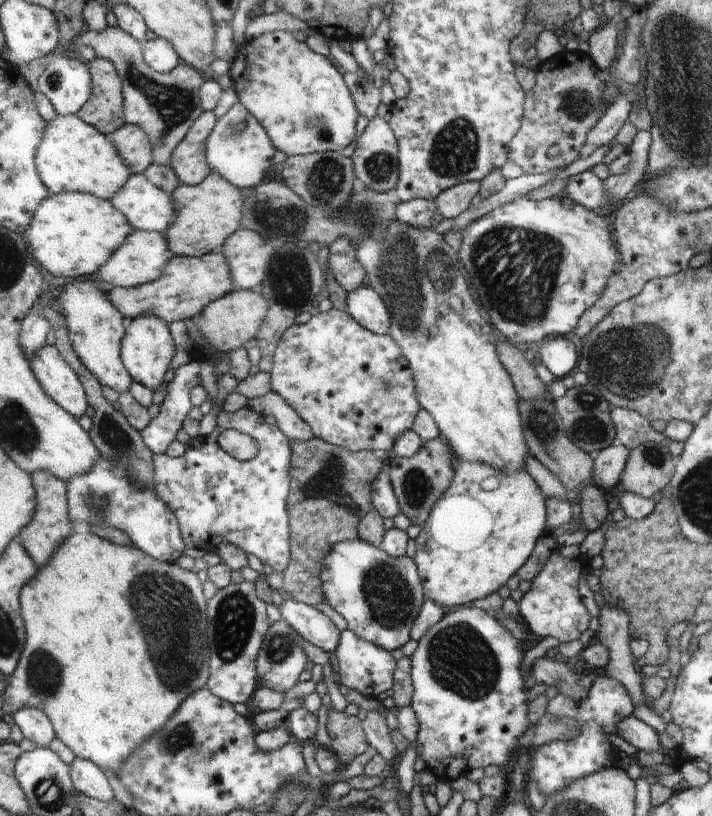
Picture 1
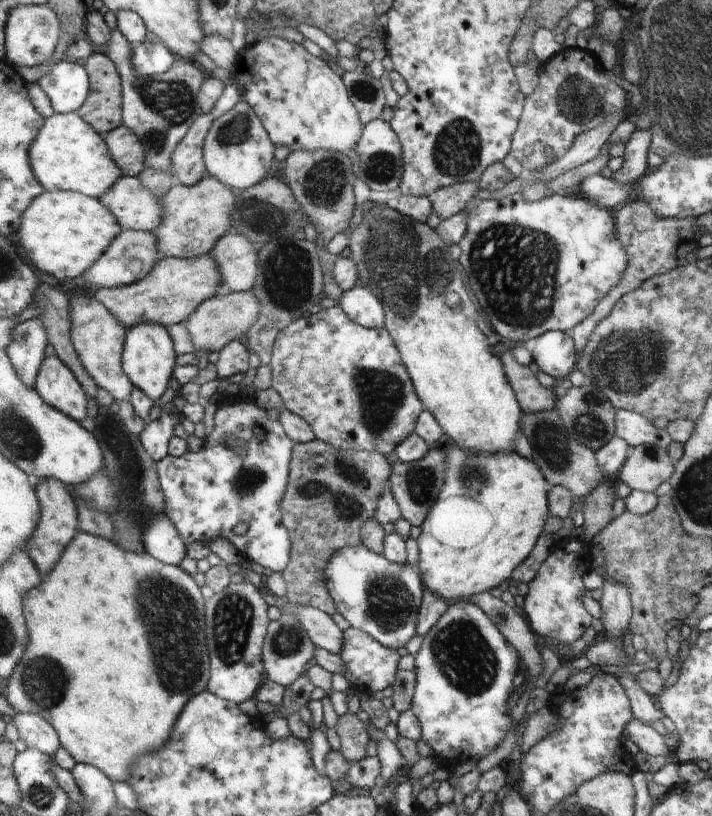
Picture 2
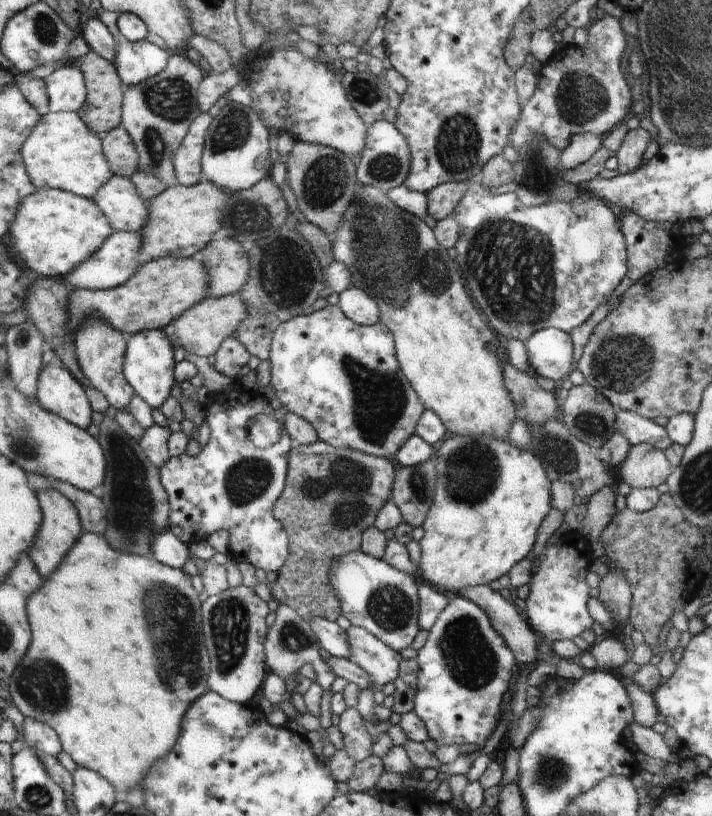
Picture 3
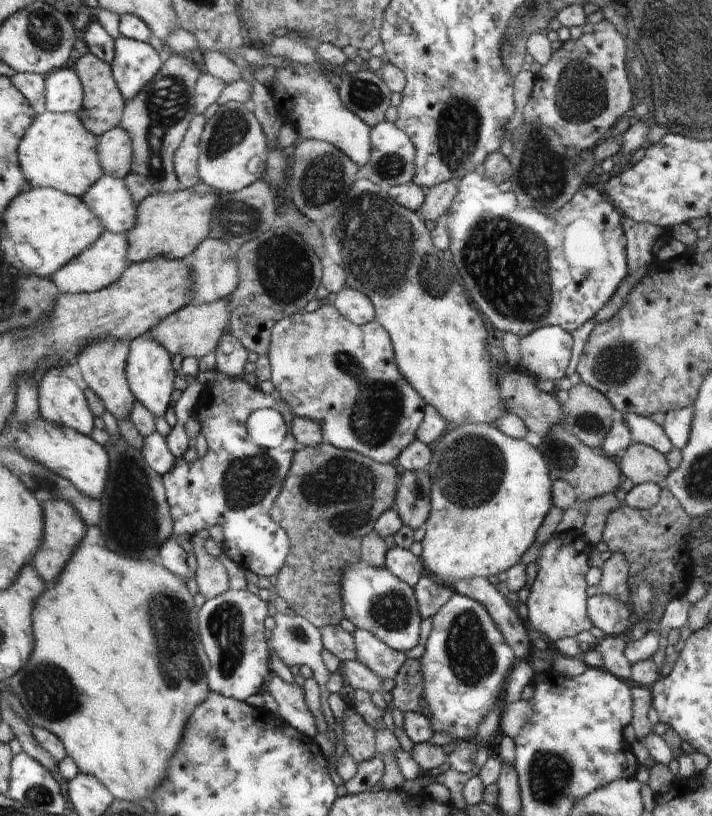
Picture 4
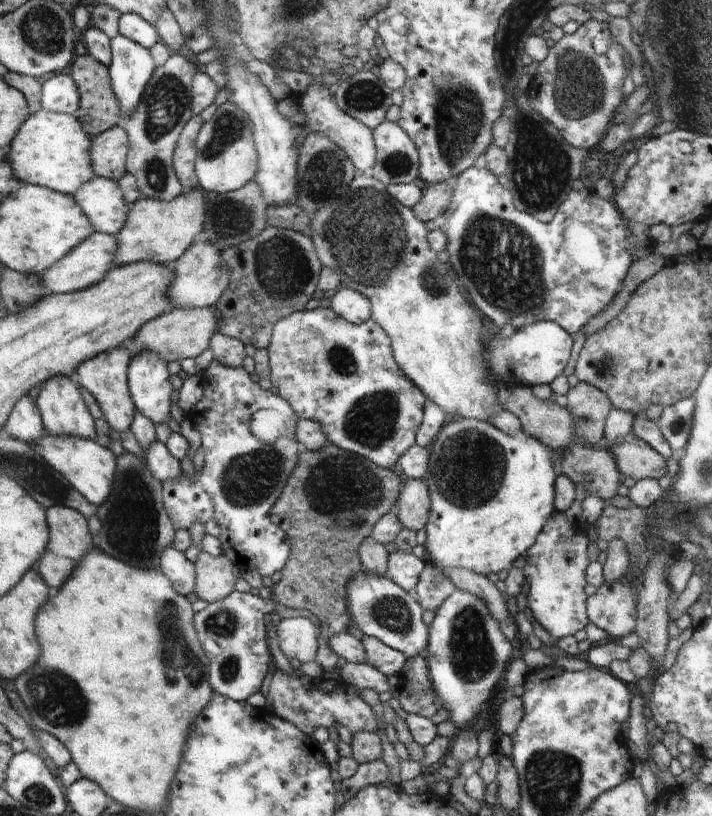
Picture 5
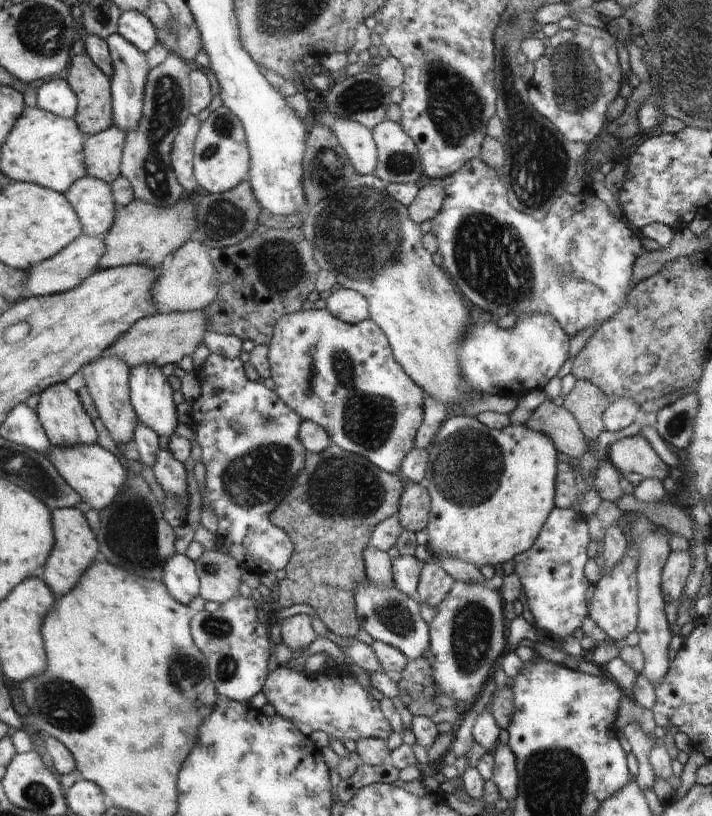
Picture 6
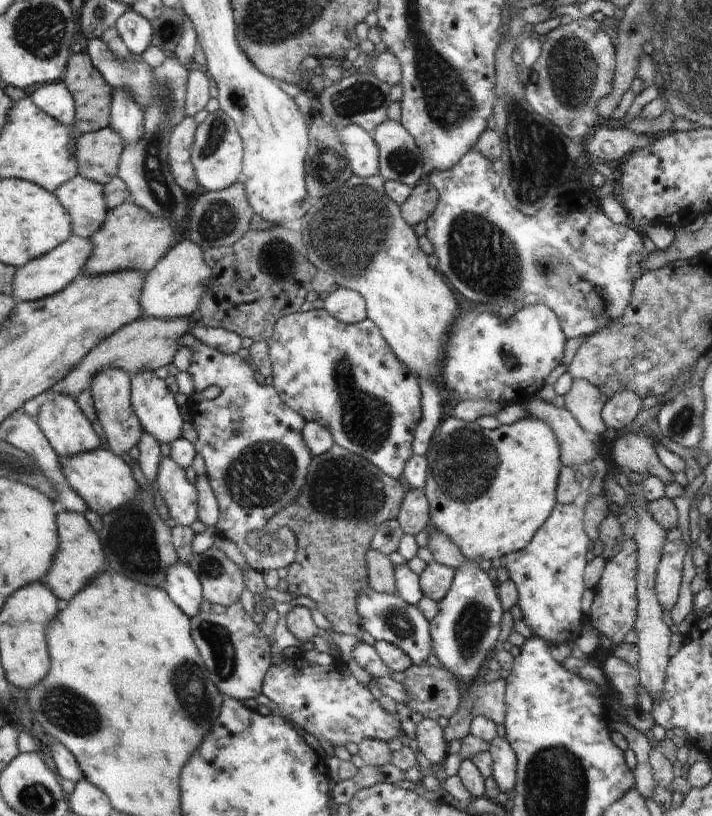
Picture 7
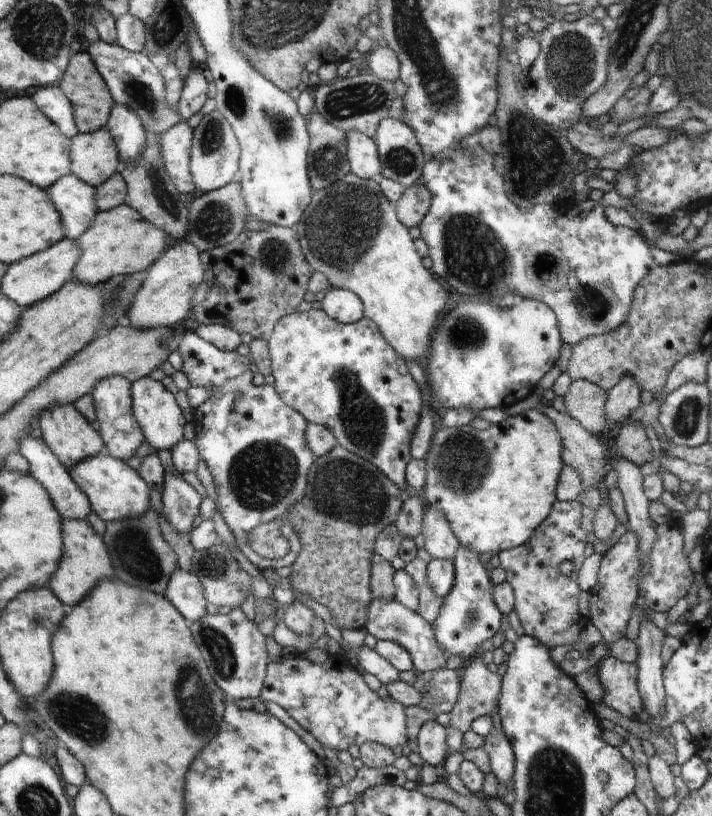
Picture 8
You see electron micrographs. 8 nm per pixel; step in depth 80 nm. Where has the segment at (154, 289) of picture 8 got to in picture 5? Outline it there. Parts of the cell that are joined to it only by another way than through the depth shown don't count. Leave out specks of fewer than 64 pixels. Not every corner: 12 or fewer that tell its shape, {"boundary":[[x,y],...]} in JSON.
{"boundary":[[211,242],[172,263],[176,307],[212,307],[231,284]]}

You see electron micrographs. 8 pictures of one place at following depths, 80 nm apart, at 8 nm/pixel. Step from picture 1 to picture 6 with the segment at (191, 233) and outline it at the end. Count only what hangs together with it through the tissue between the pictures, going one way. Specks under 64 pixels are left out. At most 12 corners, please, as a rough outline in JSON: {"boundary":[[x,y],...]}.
{"boundary":[[134,198],[102,236],[100,269],[160,270],[188,242],[196,205]]}

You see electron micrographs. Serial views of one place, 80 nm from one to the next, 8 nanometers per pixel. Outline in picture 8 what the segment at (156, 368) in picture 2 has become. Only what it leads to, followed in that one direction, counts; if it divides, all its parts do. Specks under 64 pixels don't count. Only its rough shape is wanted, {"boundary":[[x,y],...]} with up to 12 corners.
{"boundary":[[147,375],[133,381],[134,416],[152,449],[182,441],[174,394]]}

